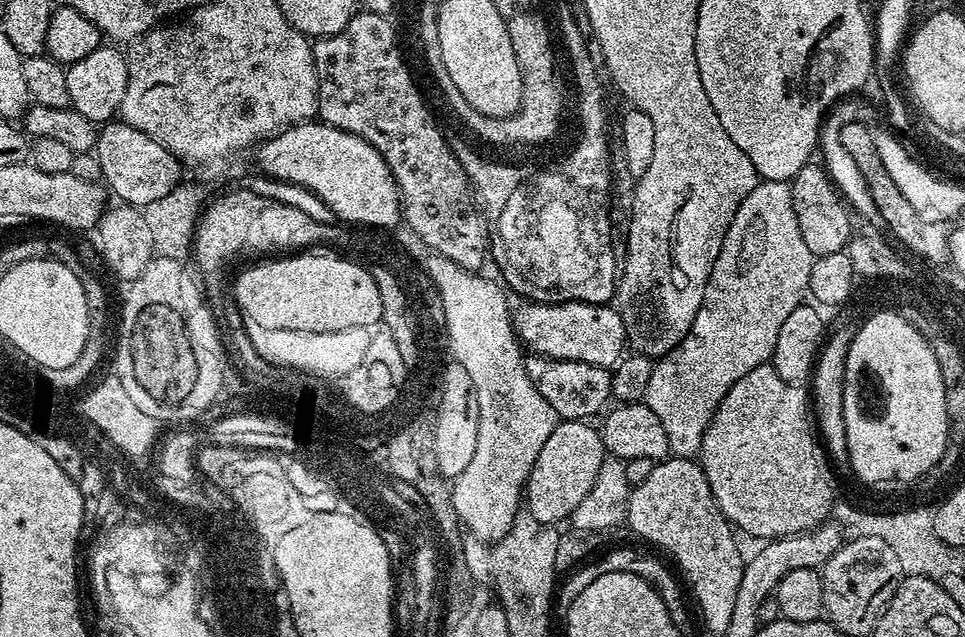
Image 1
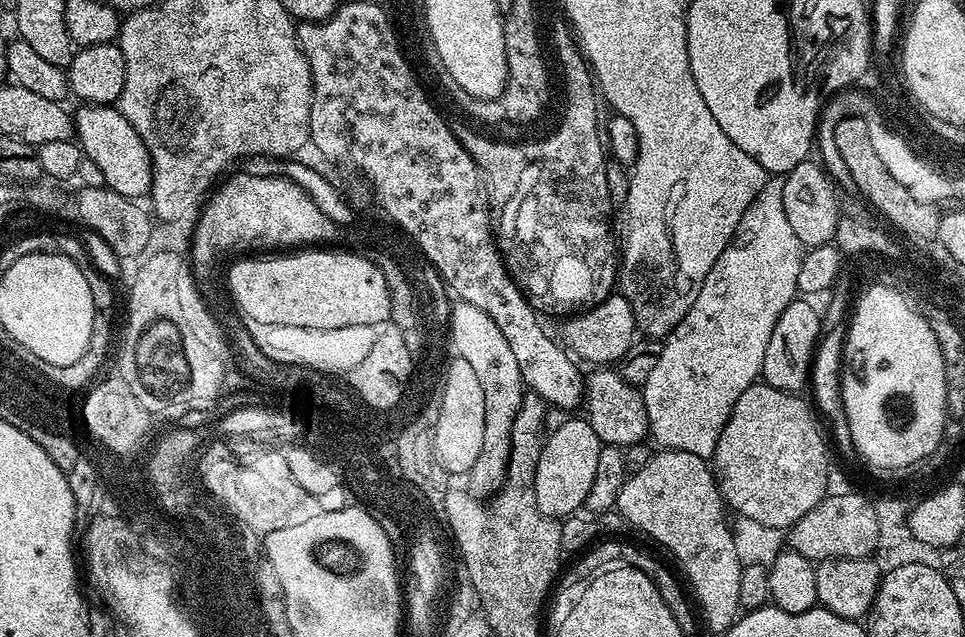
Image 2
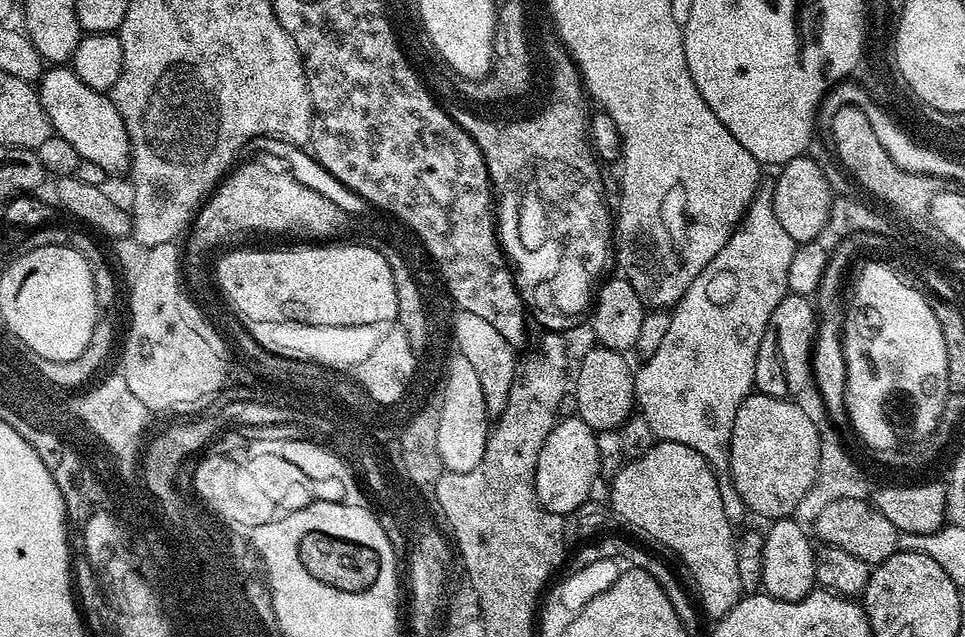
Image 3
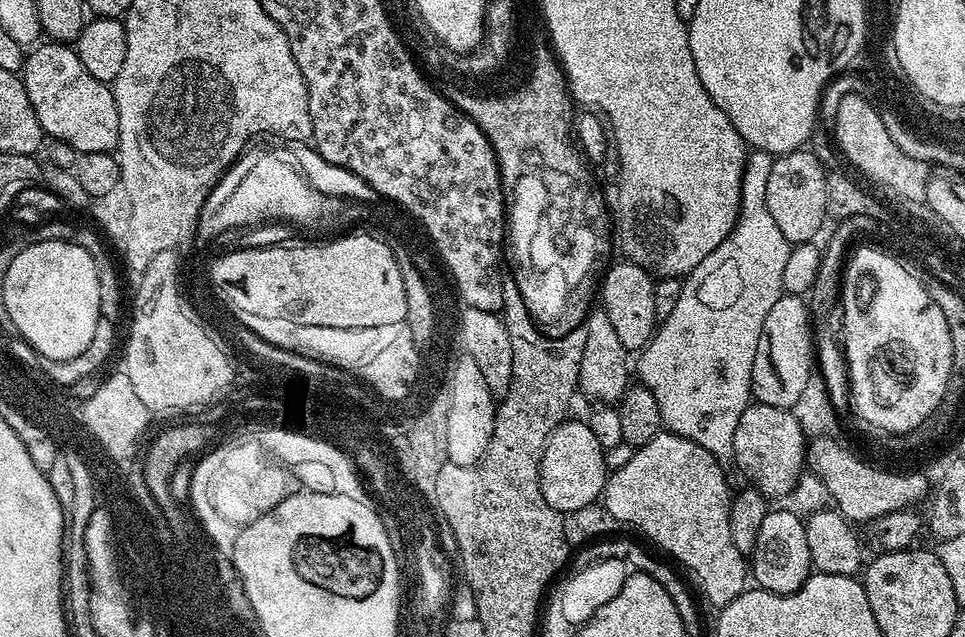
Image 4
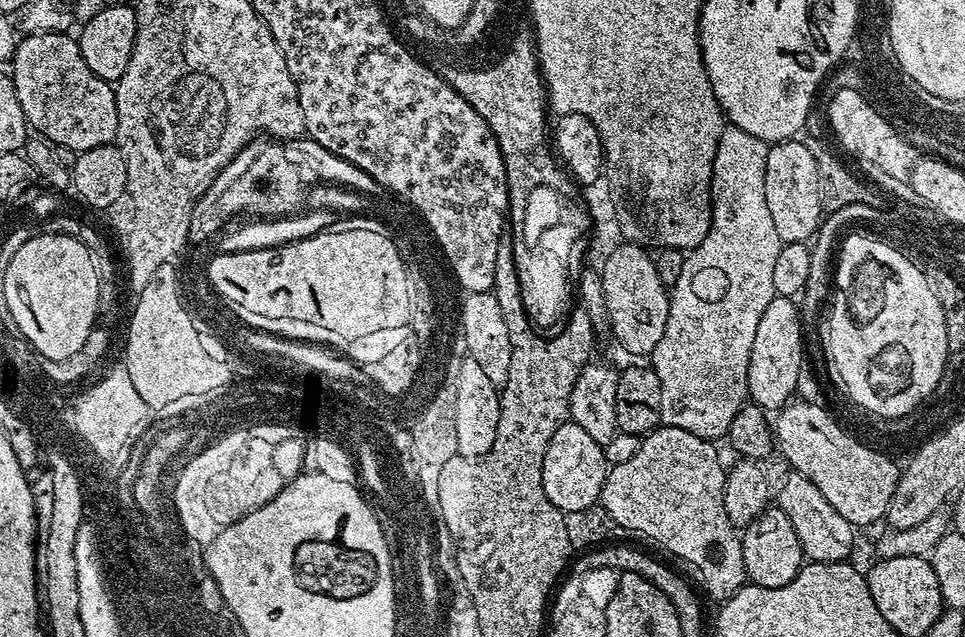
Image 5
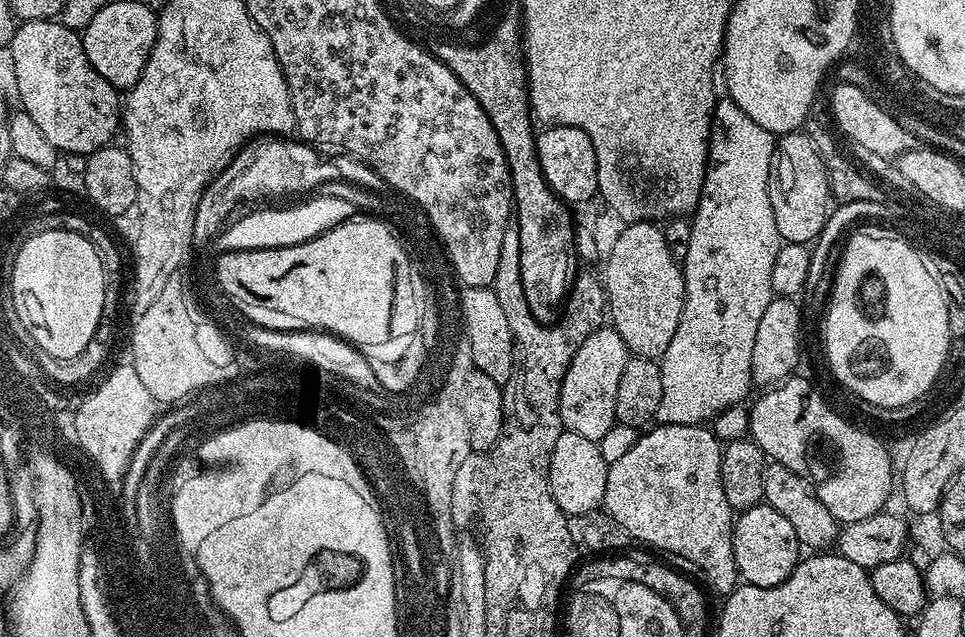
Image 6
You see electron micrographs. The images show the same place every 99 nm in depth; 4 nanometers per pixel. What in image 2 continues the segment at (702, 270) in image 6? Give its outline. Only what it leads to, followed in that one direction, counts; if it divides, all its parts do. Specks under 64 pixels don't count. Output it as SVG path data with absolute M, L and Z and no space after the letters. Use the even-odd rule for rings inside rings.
M770 178L764 183L762 190L758 190L758 194L742 214L742 218L738 222L738 230L732 236L731 244L722 250L718 262L714 262L710 274L706 274L706 282L702 282L702 290L698 290L698 298L694 298L694 306L690 306L688 316L682 318L682 322L678 322L678 326L674 326L674 330L669 336L663 337L658 362L642 385L646 414L648 415L648 431L651 439L654 438L660 443L661 449L670 452L698 454L698 458L711 461L714 450L718 446L718 438L734 410L734 402L738 402L738 398L742 398L742 394L749 386L757 383L762 370L762 358L766 358L766 342L770 342L770 334L774 331L774 322L778 322L778 314L782 314L782 310L786 310L786 306L790 306L790 302L797 299L798 269L802 266L802 258L806 249L798 238L798 234L794 234L794 230L790 227L790 221L786 219L786 209L782 206L783 185L783 179Z

